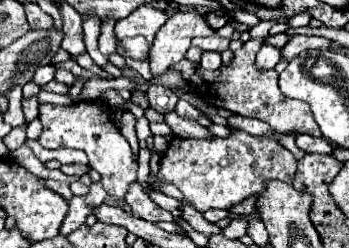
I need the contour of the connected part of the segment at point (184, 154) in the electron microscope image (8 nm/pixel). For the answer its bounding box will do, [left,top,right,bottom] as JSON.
[158,130,296,212]

